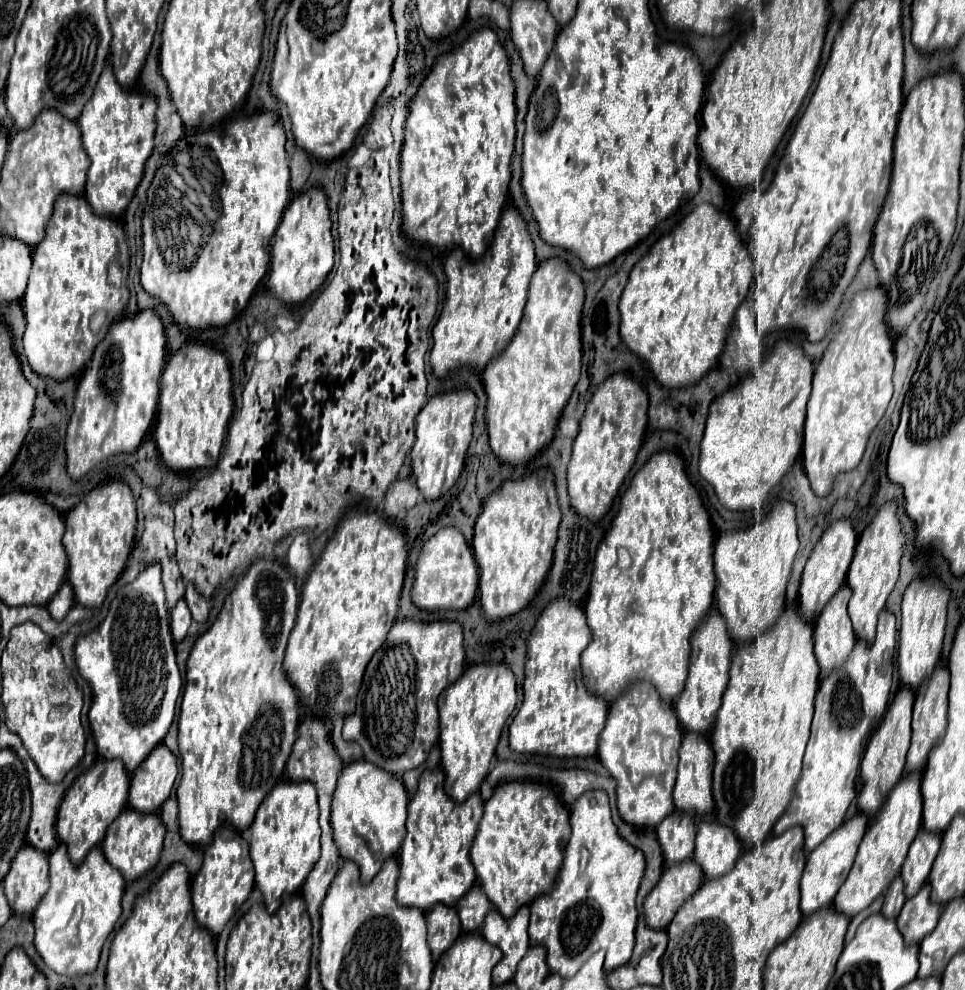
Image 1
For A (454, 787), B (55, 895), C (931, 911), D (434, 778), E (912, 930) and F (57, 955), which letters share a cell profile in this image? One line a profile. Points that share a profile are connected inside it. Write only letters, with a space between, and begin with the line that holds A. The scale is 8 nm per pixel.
A
B F
C E
D

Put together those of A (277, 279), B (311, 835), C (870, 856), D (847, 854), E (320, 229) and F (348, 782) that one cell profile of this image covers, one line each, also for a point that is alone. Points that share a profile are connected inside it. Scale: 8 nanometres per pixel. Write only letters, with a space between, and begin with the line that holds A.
A E
B
C
D
F

